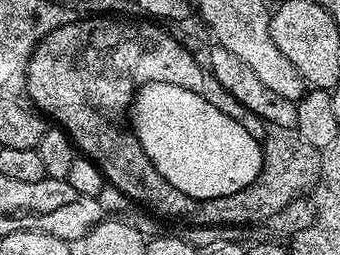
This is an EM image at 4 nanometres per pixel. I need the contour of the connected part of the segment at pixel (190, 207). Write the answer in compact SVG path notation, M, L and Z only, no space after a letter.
M84 18L51 31L30 57L29 67L26 68L26 96L34 108L50 120L55 119L54 122L66 130L76 148L99 167L110 186L112 184L117 187L129 200L144 205L149 212L156 213L159 217L183 217L186 213L188 216L194 214L197 202L189 195L177 191L173 183L160 175L157 167L153 167L153 163L145 155L135 134L127 130L127 114L139 89L151 82L171 83L173 87L185 87L185 91L198 93L203 89L215 89L213 107L237 119L237 123L241 123L241 127L245 127L249 135L261 141L269 129L260 117L249 111L249 107L241 107L241 103L237 103L237 99L233 99L233 95L229 95L229 91L225 91L225 87L217 83L215 76L205 68L204 62L190 53L178 36L170 37L163 30L166 28L154 22L140 22L129 19Z

